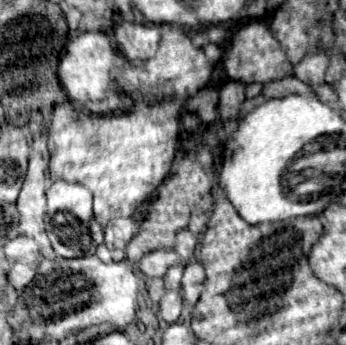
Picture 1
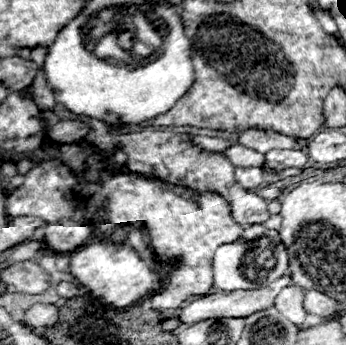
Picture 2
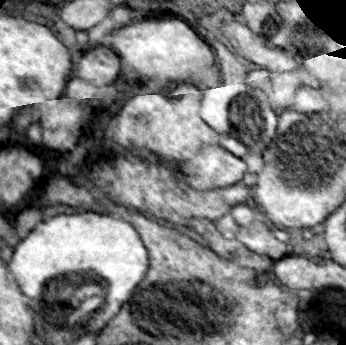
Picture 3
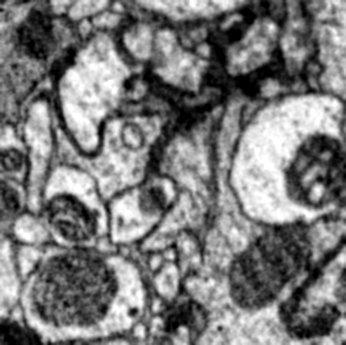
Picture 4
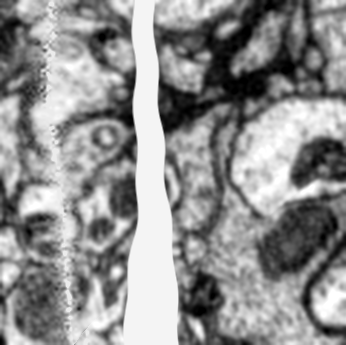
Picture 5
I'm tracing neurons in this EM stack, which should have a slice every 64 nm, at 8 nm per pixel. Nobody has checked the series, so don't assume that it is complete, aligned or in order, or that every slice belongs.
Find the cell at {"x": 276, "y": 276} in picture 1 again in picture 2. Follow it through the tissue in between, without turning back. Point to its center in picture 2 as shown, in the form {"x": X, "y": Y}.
{"x": 269, "y": 57}

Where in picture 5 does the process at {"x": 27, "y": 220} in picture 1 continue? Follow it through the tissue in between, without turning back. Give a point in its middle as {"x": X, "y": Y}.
{"x": 3, "y": 143}

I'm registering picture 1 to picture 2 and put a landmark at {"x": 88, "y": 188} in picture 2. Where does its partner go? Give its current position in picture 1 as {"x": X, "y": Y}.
{"x": 170, "y": 106}

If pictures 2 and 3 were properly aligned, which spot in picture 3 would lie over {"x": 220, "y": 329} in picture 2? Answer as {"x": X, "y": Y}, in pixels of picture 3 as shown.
{"x": 272, "y": 29}

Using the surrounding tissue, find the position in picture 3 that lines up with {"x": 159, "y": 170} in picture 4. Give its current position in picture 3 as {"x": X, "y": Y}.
{"x": 156, "y": 161}

